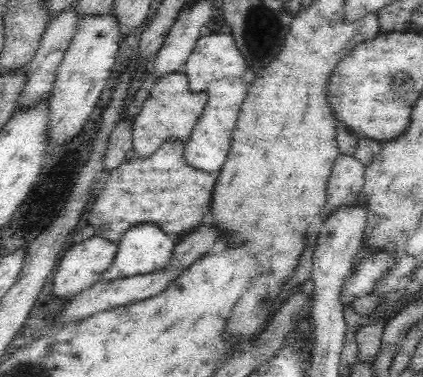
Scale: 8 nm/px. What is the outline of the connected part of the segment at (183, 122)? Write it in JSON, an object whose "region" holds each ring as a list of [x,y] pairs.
{"region":[[[180,71],[159,79],[152,87],[141,111],[131,124],[132,148],[139,157],[149,157],[155,149],[170,140],[177,139],[185,143],[189,140],[196,121],[207,105],[207,94],[191,92],[187,80],[183,71]]]}

